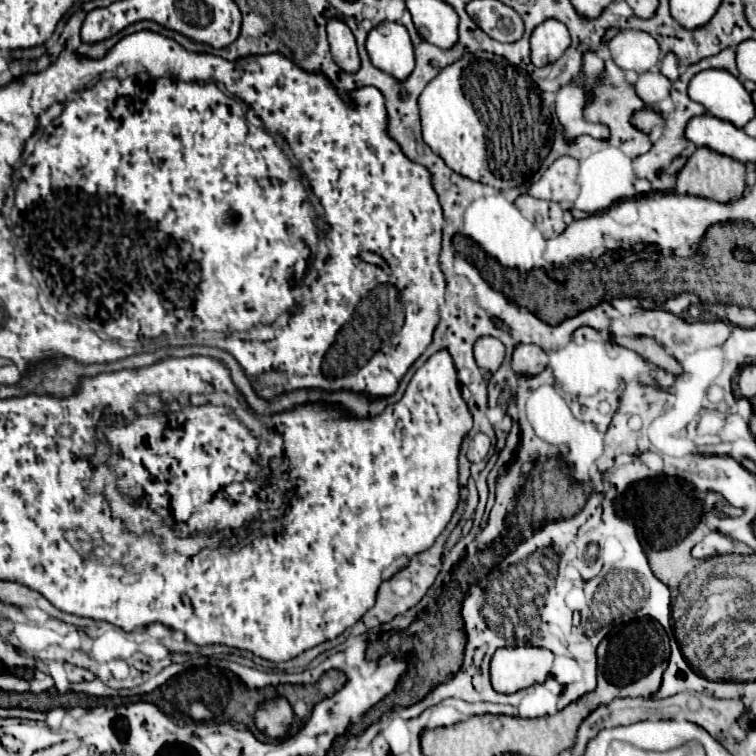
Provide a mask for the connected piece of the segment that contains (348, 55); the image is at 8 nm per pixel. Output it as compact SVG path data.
M332 19L326 25L328 31L328 43L330 43L330 51L334 61L348 73L356 73L360 69L360 57L358 57L358 49L356 49L356 39L352 35L352 31L348 29L348 25L344 25L344 21L340 19Z

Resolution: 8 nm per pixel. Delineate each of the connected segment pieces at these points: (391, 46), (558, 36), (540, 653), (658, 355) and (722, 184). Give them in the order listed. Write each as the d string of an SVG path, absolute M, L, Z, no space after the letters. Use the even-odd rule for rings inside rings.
M384 21L368 33L366 51L374 67L396 79L406 79L414 69L414 49L404 25Z
M548 19L532 31L532 37L530 37L532 63L538 67L552 63L568 49L568 45L570 45L568 27L562 21Z
M500 647L490 663L492 687L498 693L516 693L550 675L554 655L542 647Z
M616 337L616 343L636 351L640 357L662 367L668 373L674 373L674 375L682 373L682 365L672 355L668 355L666 349L652 337Z
M698 147L694 151L694 155L686 161L686 165L678 171L678 181L676 181L676 193L686 193L686 195L698 195L698 197L706 197L706 199L714 199L714 201L732 201L736 197L742 195L746 181L744 181L746 173L744 173L744 163L720 155L716 151L710 151L706 147Z

